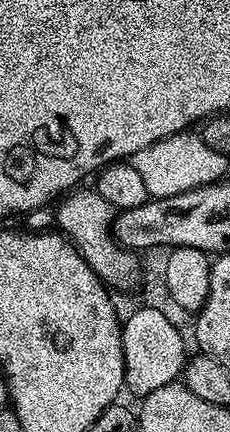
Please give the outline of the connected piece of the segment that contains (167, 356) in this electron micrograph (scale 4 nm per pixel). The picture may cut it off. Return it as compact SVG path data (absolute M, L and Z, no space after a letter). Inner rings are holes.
M148 306L138 307L122 323L123 362L126 391L145 397L152 390L174 383L185 370L189 350L185 348L182 331L176 328L168 317L159 310Z

